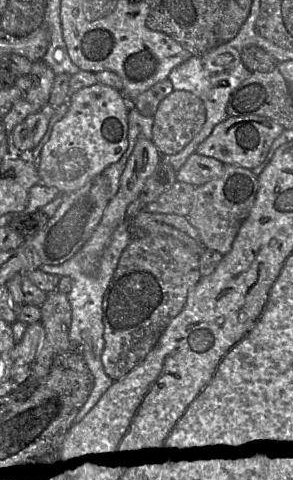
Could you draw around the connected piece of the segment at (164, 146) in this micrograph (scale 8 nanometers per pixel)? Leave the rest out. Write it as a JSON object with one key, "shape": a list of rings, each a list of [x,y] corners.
{"shape":[[[172,91],[153,116],[151,141],[161,155],[177,154],[199,133],[205,119],[205,106],[196,95]]]}

